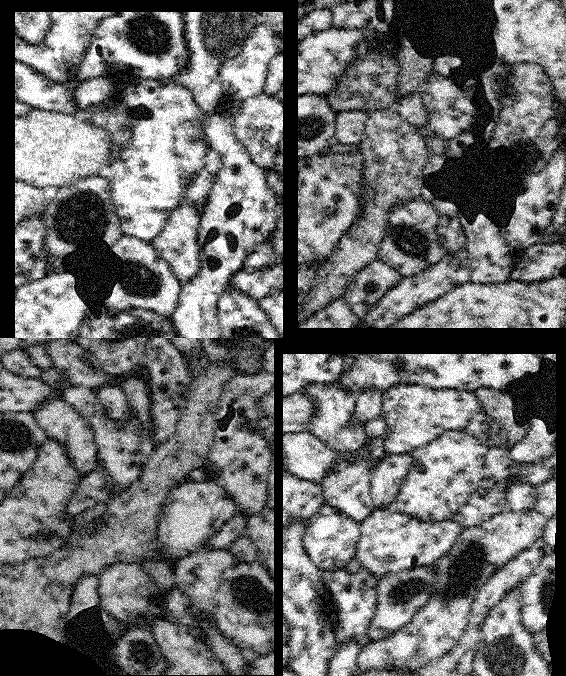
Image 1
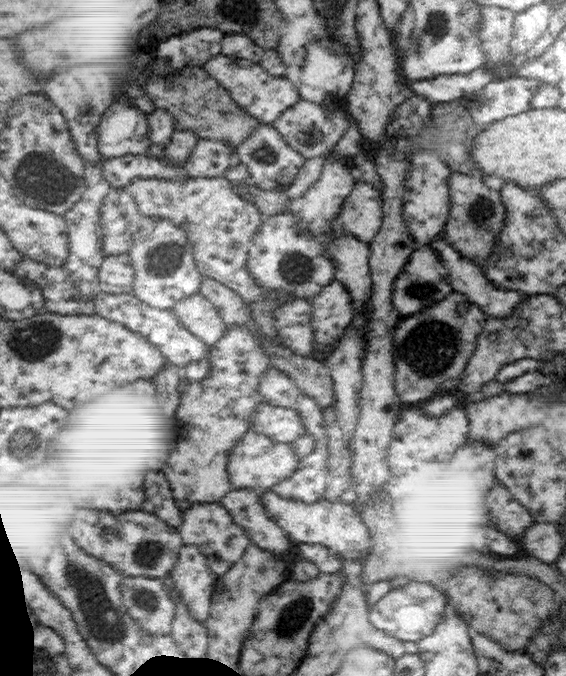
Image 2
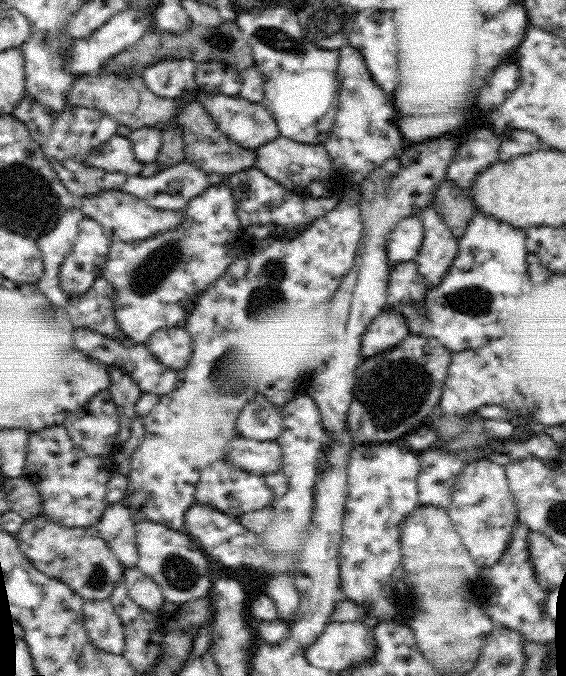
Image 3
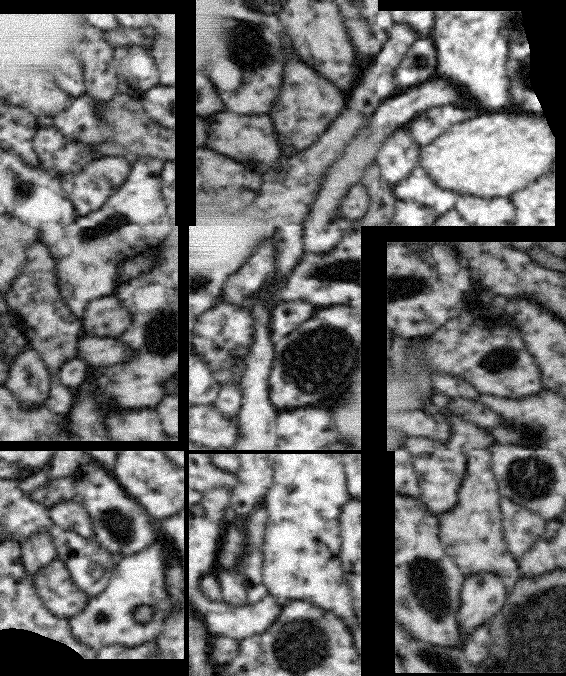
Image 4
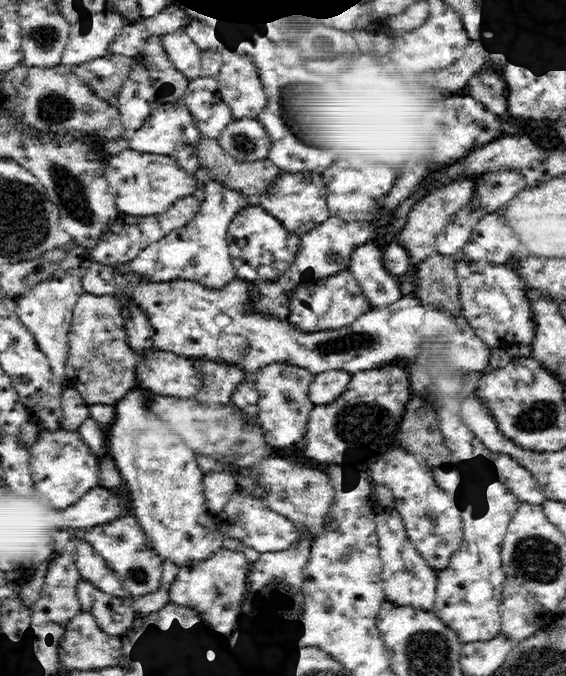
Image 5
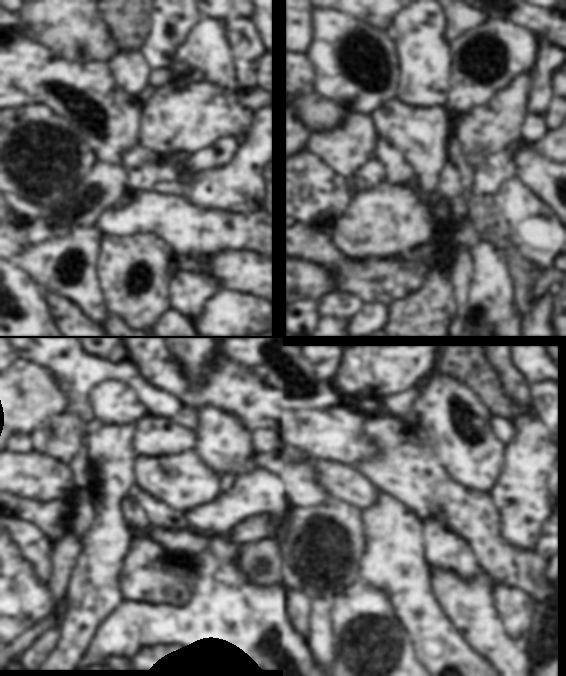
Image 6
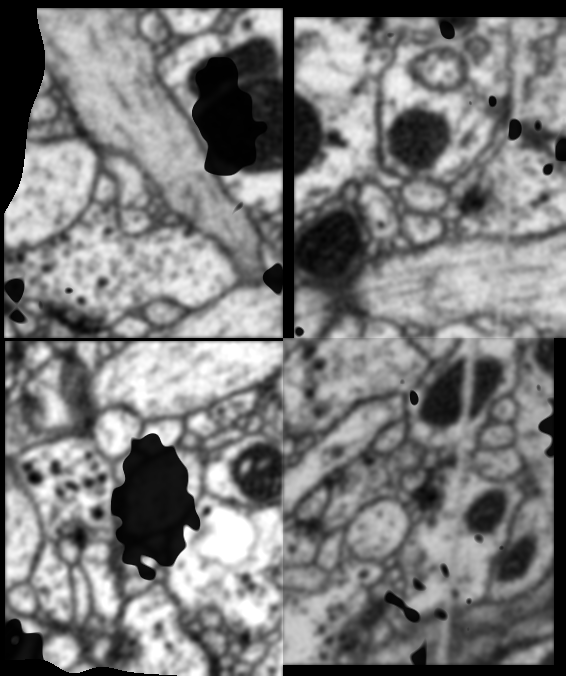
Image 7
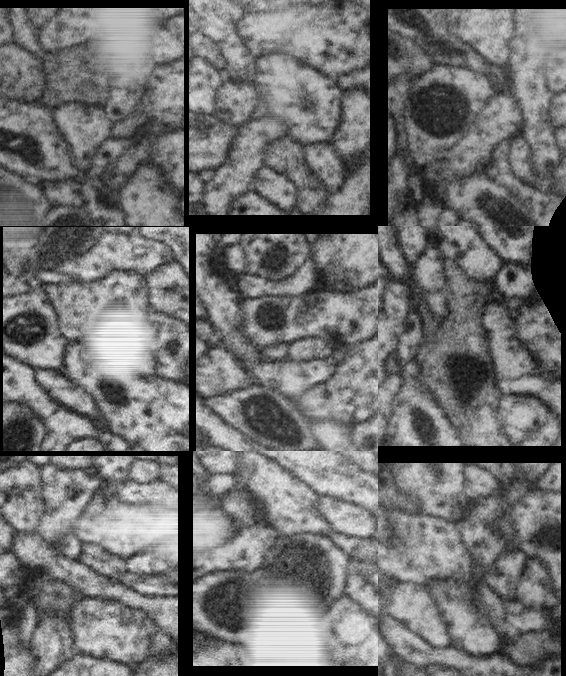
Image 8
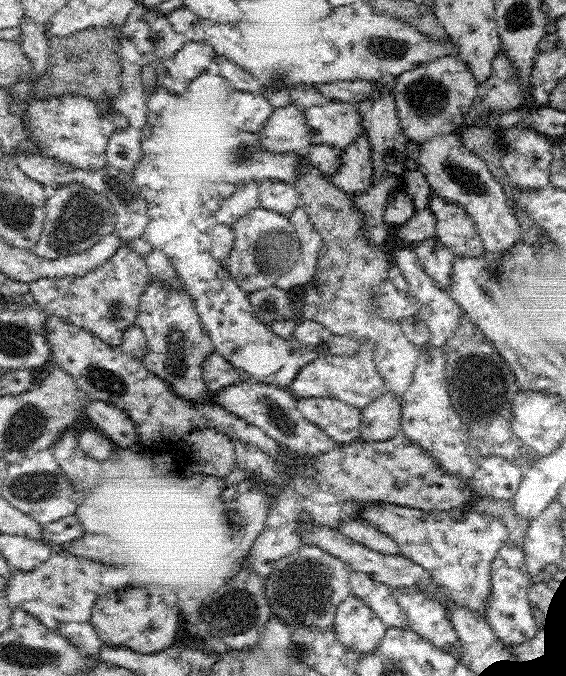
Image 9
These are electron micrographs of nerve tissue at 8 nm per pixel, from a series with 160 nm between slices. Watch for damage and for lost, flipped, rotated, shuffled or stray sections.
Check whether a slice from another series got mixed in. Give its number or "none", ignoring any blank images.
7

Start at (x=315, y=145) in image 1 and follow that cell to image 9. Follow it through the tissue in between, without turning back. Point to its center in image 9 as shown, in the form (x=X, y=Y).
(x=267, y=246)

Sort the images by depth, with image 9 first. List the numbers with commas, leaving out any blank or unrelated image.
9, 8, 6, 5, 4, 3, 2, 1

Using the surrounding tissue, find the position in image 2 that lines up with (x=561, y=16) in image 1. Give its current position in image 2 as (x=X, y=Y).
(x=4, y=47)

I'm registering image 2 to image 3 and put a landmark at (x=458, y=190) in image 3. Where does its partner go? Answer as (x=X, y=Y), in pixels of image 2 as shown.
(x=478, y=145)

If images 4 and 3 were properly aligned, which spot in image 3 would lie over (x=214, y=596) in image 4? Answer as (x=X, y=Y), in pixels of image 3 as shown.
(x=274, y=621)

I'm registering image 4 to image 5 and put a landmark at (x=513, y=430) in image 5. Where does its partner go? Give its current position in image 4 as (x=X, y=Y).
(x=486, y=372)

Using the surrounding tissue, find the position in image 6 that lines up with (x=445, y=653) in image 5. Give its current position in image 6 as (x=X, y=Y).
(x=496, y=591)

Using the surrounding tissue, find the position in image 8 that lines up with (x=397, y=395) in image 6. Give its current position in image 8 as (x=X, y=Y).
(x=375, y=434)

